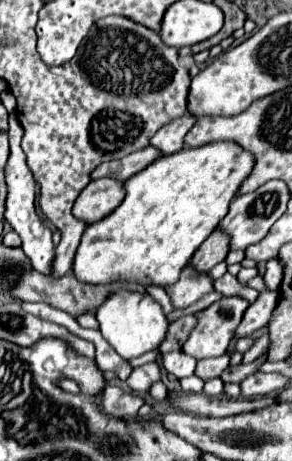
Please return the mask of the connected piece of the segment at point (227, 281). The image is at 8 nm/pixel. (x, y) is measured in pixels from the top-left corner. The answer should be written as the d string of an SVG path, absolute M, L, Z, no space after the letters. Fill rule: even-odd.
M226 273L222 279L214 281L214 289L216 289L220 295L224 295L224 297L237 296L246 299L250 303L254 302L259 296L257 290L240 285L240 283L236 281L236 277L230 275L230 273Z

